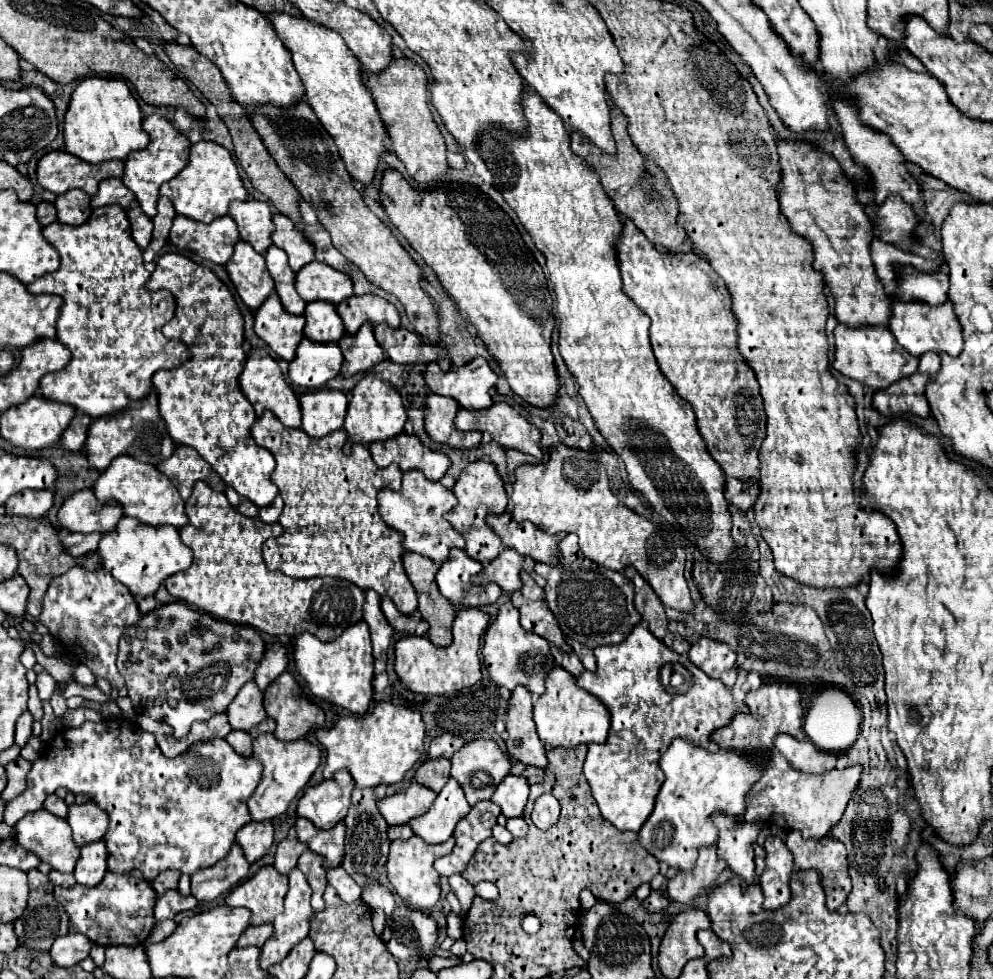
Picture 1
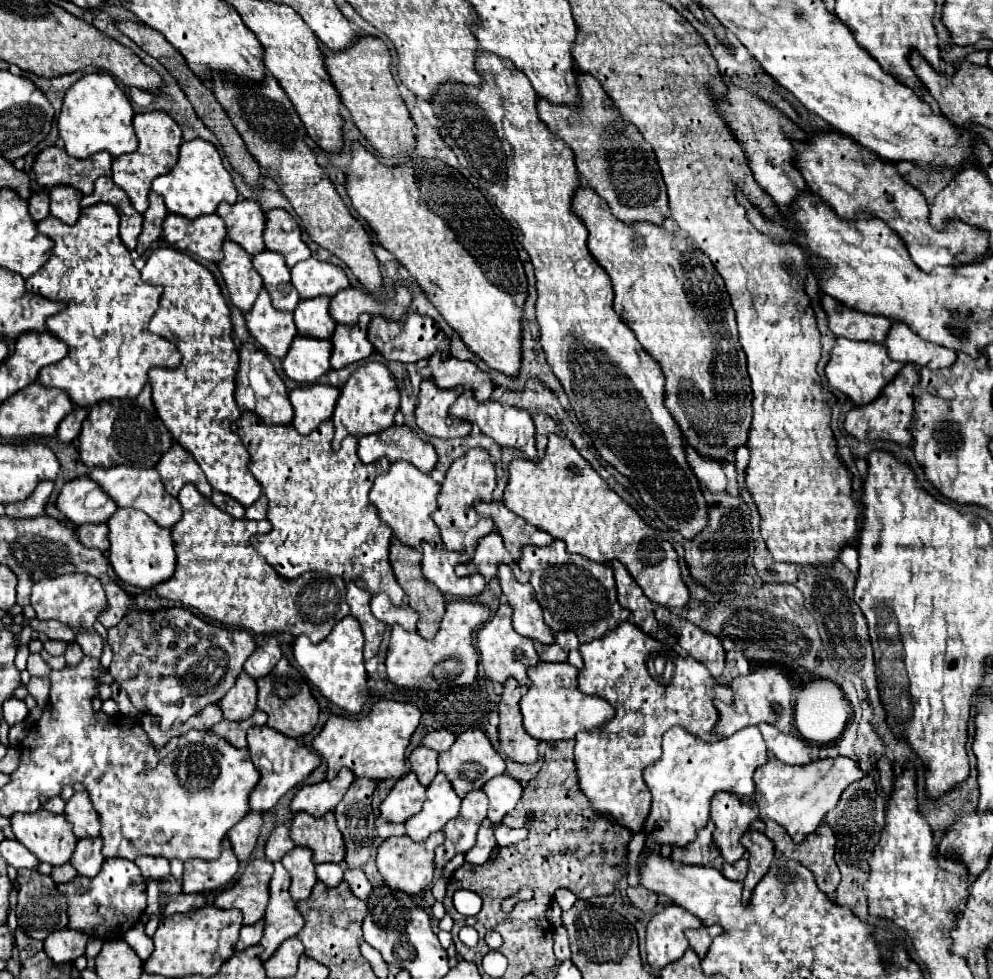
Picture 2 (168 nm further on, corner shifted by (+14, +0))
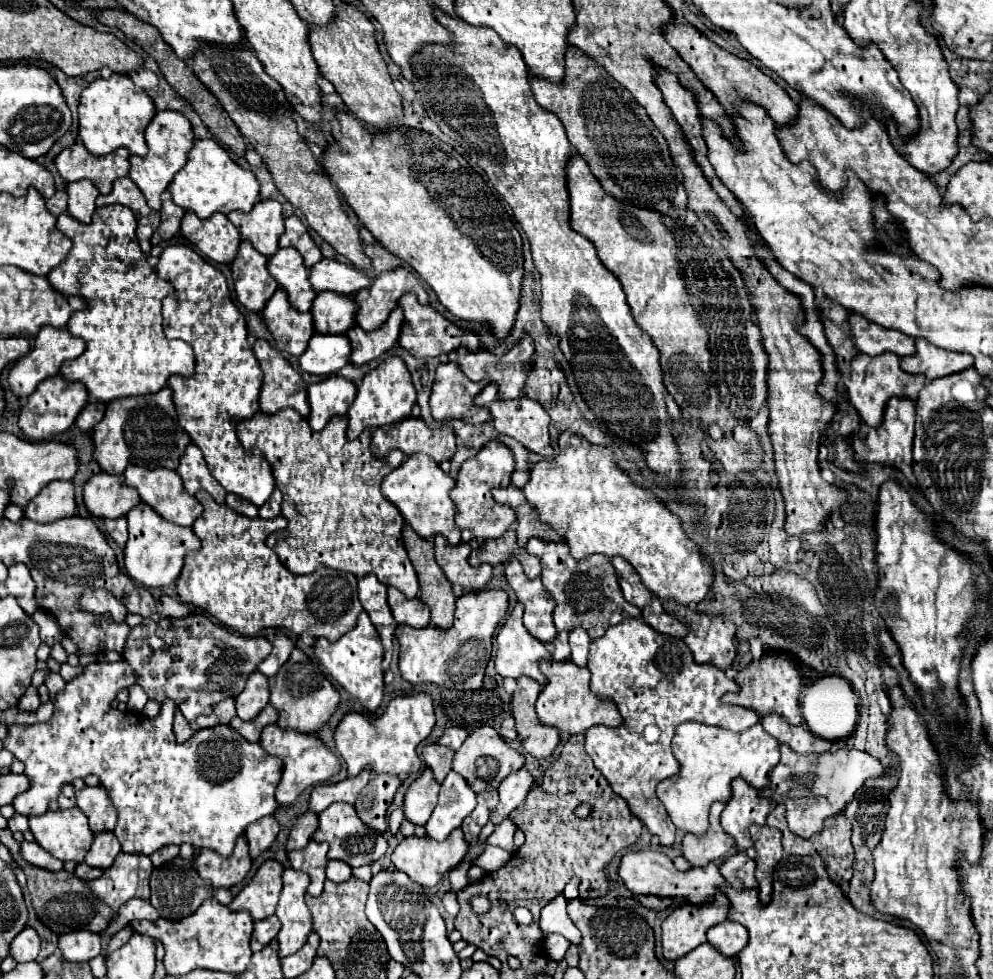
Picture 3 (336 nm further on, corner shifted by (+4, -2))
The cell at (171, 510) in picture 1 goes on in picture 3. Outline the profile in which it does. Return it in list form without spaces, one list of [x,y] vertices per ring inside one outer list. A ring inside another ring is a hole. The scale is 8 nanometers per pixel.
[[[128,465],[126,471],[124,471],[124,479],[128,483],[128,487],[136,489],[140,493],[140,499],[144,503],[148,503],[162,519],[174,523],[174,525],[192,525],[196,521],[196,517],[200,517],[202,513],[202,505],[184,491],[182,487],[182,479],[176,471],[172,469],[144,469],[144,467],[138,467],[138,465]]]

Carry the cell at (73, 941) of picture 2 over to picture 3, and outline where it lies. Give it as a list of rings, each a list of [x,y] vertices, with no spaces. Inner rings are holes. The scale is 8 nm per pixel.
[[[80,929],[80,931],[70,931],[60,935],[58,939],[58,949],[62,951],[62,957],[66,961],[90,961],[92,957],[100,955],[100,935],[92,933],[88,929]]]

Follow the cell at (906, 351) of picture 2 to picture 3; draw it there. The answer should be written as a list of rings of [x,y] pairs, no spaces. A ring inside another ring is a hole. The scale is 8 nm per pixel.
[[[916,339],[916,353],[900,359],[900,367],[904,371],[922,373],[928,377],[928,381],[956,373],[956,371],[964,371],[972,363],[974,363],[972,355],[944,351],[940,347],[934,347],[926,339]]]

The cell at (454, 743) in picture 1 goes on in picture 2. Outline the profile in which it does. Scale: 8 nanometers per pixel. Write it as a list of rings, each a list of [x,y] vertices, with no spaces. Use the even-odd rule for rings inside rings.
[[[440,729],[440,731],[428,733],[428,735],[422,739],[422,745],[430,747],[430,749],[434,749],[434,751],[438,751],[438,753],[442,753],[442,751],[448,751],[454,741],[456,741],[456,735],[454,735],[454,733],[446,731],[446,729]]]

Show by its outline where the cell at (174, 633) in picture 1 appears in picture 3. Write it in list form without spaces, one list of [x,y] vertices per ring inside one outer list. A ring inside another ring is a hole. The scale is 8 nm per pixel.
[[[192,613],[182,619],[142,619],[140,625],[132,627],[126,645],[124,645],[124,661],[134,669],[136,683],[146,691],[148,699],[164,703],[166,699],[172,699],[176,707],[182,711],[182,715],[188,721],[194,721],[198,715],[210,715],[212,707],[220,699],[236,697],[248,679],[248,675],[260,665],[262,659],[268,657],[270,641],[266,637],[244,637],[236,635],[222,625],[214,623],[206,613]]]

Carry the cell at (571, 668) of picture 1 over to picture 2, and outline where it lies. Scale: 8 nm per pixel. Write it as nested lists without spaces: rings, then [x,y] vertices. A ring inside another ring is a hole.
[[[536,643],[536,649],[538,649],[538,655],[542,661],[550,661],[550,663],[564,663],[568,659],[566,651],[558,645],[558,643],[552,643],[552,645],[542,645],[542,643]]]

